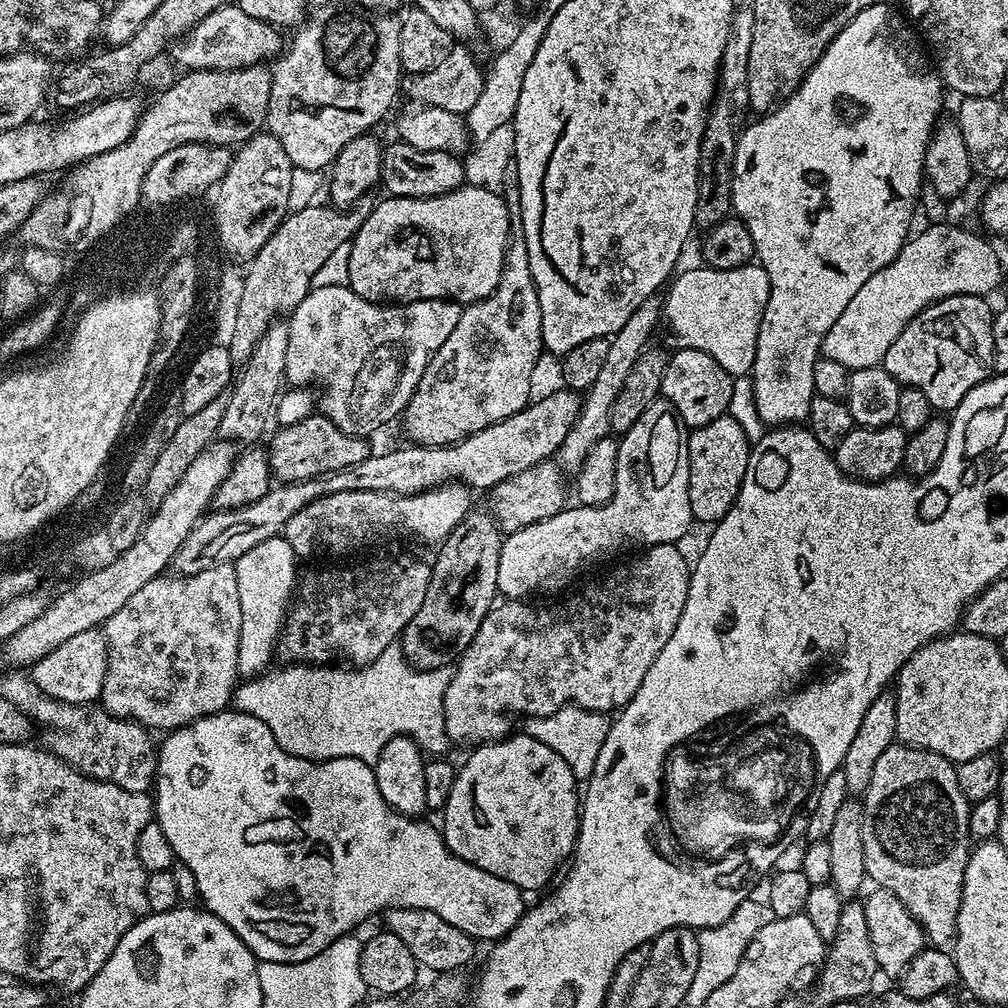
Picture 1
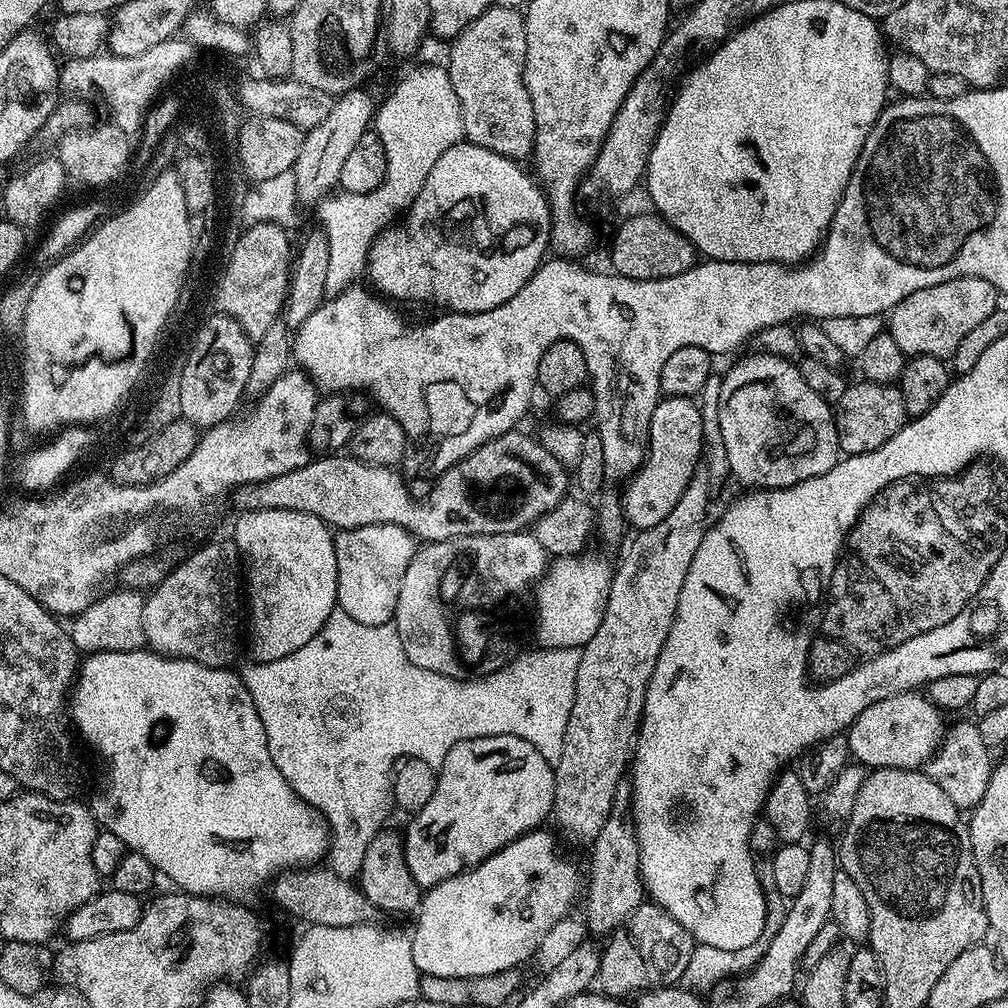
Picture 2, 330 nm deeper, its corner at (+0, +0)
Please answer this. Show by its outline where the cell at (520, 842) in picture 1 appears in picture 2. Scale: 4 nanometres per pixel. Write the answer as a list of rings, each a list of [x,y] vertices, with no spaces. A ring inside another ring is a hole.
[[[487,736],[458,742],[458,746],[454,746],[438,766],[436,789],[430,802],[411,817],[412,825],[408,833],[403,833],[404,857],[410,874],[421,889],[429,890],[443,880],[459,876],[461,872],[489,860],[510,842],[539,829],[543,825],[540,823],[553,815],[555,793],[553,765],[548,764],[546,758],[530,746],[530,742],[517,736]]]

